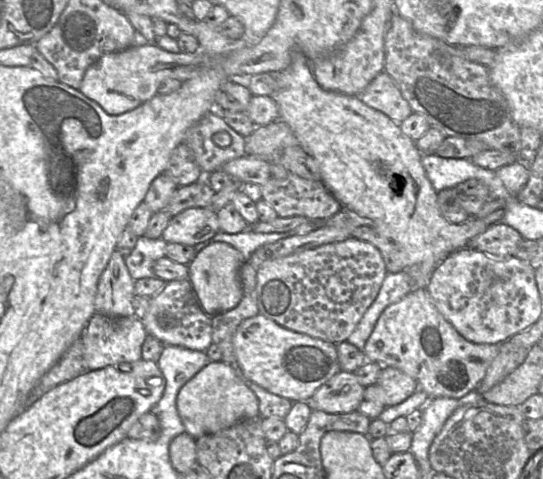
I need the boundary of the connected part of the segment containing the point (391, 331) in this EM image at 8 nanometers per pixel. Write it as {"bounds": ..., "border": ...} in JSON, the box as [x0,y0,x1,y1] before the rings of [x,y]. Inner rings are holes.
{"bounds":[363,288,499,399],"border":[[[418,288],[381,313],[363,352],[368,361],[397,368],[412,377],[429,399],[458,399],[477,389],[499,350],[499,343],[477,344],[461,336],[439,312],[427,288]]]}

